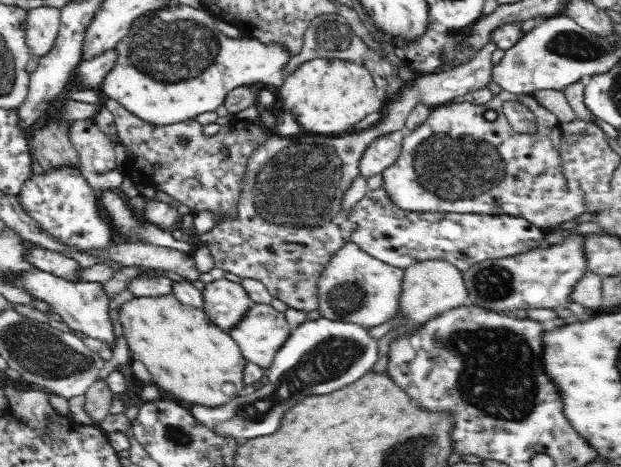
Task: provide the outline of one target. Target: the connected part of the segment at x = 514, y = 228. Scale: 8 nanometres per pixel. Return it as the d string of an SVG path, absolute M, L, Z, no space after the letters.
M383 185L369 189L365 196L349 210L348 219L357 224L356 230L350 236L351 241L357 243L370 255L375 255L375 258L391 263L393 266L399 266L403 270L411 263L420 260L443 259L457 265L459 270L464 272L465 269L481 261L494 261L537 248L545 234L545 230L535 226L526 218L510 214L436 213L405 210L391 199Z

